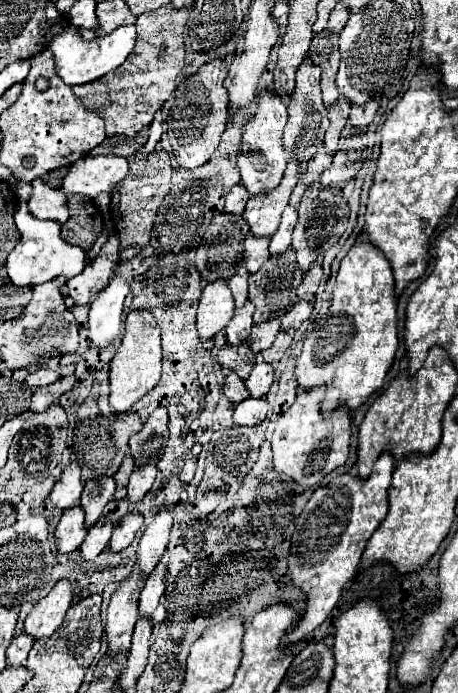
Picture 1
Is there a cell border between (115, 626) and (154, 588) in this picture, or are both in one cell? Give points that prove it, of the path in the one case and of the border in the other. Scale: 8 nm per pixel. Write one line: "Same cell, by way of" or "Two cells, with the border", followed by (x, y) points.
Two cells, with the border (139, 618), (138, 601), (143, 586), (145, 585), (146, 578)

